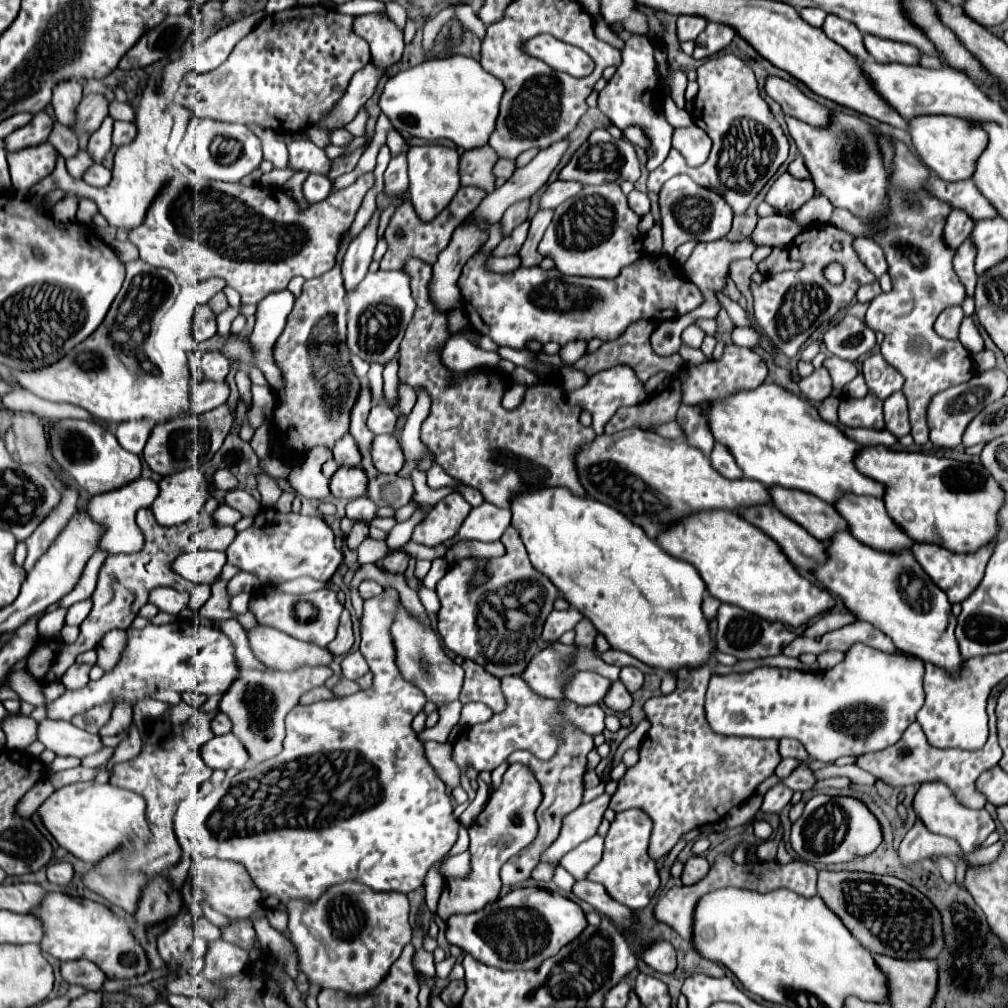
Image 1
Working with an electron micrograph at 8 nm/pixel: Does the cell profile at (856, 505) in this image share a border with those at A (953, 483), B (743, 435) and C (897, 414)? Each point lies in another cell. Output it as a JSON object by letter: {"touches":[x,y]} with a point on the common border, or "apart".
{"A":{"touches":[895,522]},"B":{"touches":[858,495]},"C":"apart"}

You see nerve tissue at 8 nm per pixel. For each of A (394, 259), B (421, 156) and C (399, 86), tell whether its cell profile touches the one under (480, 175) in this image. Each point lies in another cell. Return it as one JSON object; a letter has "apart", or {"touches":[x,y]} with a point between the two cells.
{"A":{"touches":[475,186]},"B":{"touches":[458,172]},"C":{"touches":[476,148]}}

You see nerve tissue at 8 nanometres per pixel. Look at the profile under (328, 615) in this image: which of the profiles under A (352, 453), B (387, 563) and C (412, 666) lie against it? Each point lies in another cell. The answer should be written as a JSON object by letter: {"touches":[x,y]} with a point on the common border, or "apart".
{"A":"apart","B":"apart","C":"apart"}

